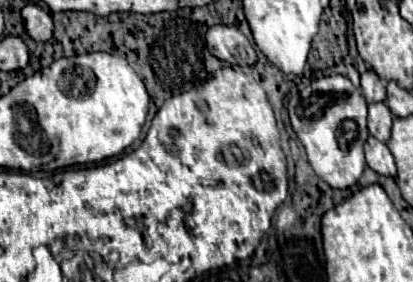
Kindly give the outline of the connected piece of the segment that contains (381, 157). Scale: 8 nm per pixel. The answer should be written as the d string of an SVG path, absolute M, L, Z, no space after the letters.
M370 136L364 144L364 152L366 152L366 164L372 170L376 170L378 174L384 174L384 176L392 176L392 178L396 176L394 158L392 158L392 154L384 142Z

